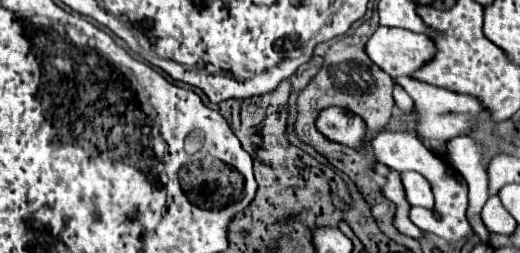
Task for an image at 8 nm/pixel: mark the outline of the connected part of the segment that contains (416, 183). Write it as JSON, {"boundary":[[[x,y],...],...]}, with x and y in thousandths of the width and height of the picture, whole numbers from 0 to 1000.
{"boundary":[[[796,676],[773,680],[781,787],[788,810],[823,818],[835,802],[835,771],[827,723],[806,684]]]}

